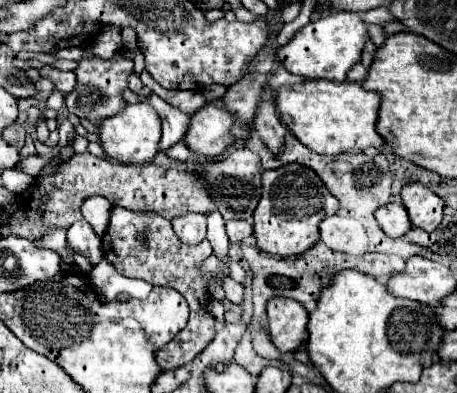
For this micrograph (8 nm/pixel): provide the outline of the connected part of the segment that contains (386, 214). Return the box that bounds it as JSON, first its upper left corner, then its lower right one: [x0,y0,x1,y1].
[375,201,411,237]

